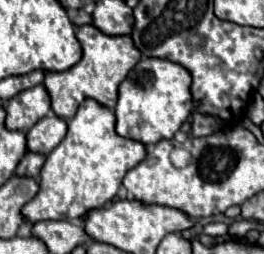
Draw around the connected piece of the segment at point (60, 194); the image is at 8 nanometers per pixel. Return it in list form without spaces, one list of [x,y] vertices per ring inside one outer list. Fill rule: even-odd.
[[[85,99],[79,105],[75,117],[69,121],[65,139],[47,155],[39,179],[41,189],[23,207],[23,215],[31,223],[43,219],[75,221],[85,217],[89,209],[99,209],[113,201],[125,173],[141,163],[145,155],[147,147],[143,143],[117,135],[113,109],[101,105],[95,99]]]

